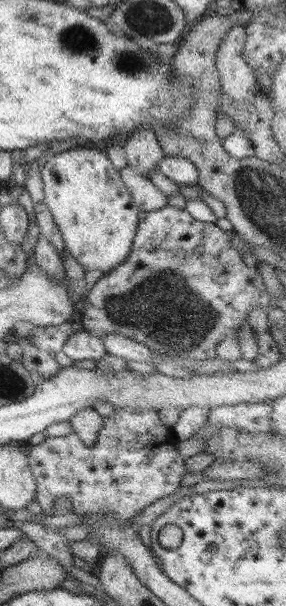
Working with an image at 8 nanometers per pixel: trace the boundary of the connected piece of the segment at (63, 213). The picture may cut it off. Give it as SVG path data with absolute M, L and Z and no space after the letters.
M79 147L61 151L47 159L40 169L44 184L44 203L54 215L63 237L66 249L85 268L108 274L121 265L133 249L133 239L137 234L139 207L135 205L127 187L123 184L120 170L117 170L103 147Z

